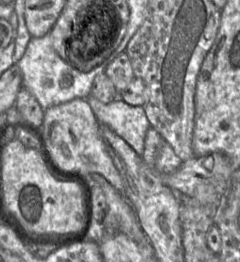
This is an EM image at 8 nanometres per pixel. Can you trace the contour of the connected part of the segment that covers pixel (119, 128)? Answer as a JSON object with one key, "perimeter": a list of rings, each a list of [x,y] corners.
{"perimeter":[[[88,97],[88,102],[101,126],[108,126],[142,157],[147,131],[151,128],[143,106],[131,106],[120,97],[104,104]]]}

